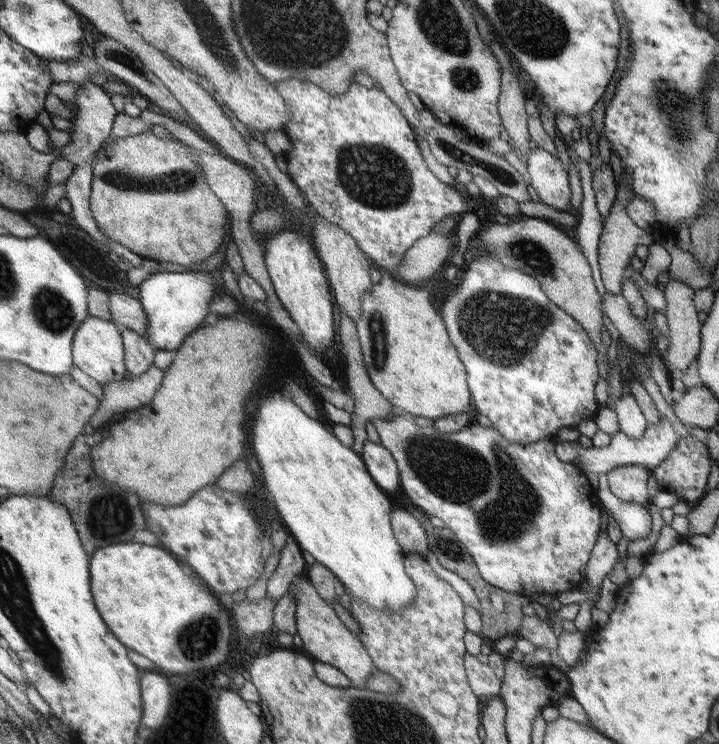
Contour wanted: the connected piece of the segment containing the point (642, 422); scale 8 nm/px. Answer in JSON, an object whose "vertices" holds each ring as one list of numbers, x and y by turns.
{"vertices":[[631,394,623,395,615,404,620,431,632,438,642,438,647,428,647,417,643,415,638,401]]}

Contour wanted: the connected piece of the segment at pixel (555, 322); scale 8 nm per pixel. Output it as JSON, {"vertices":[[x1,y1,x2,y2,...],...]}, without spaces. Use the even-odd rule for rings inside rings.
{"vertices":[[480,253,478,257,468,266,467,270,460,274,453,286,453,290,446,293,442,304,440,304,440,313,443,314,444,324,448,322,446,324,448,332,452,332,452,340,456,340,456,348,460,348,460,356,464,356,464,364,470,364,468,366,468,385,472,388,472,398,476,396,474,398,476,400,475,414,485,414,492,422,490,427,494,427,496,431,502,433,508,441,518,444,538,442,548,436,554,437,564,427,576,428,580,421,586,418,595,418,598,406,596,406,596,400,594,400,594,386,596,386,598,376,600,376,598,366,596,366,598,364,598,354,596,354,594,342,588,336,583,325,554,304,547,293,544,292,542,284,534,277,505,268,489,253]]}

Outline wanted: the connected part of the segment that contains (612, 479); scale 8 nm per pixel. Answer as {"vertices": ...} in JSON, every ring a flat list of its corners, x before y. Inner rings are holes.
{"vertices":[[624,465,607,472,605,481,618,499,640,505,650,505,652,474,638,465]]}

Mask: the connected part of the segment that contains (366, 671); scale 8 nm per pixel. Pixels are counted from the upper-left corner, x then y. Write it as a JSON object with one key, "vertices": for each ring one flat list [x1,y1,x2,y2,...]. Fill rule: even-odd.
{"vertices":[[305,573,298,575,292,581,289,592,294,594,294,598,298,602,296,605,297,633,303,640,304,648,310,652,314,661,338,667,351,680,352,687,366,688,366,679,372,677,372,673,378,669,359,638,346,629,335,610,320,598]]}

